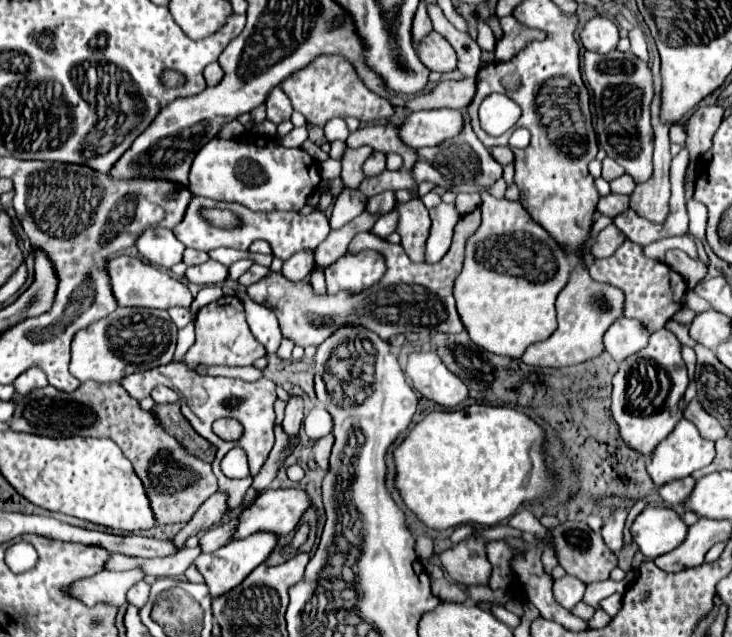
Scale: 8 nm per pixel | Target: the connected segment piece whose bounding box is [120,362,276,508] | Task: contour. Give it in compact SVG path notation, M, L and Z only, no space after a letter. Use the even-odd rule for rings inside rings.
M172 362L172 364L158 366L158 368L146 370L146 372L134 372L130 376L126 376L126 380L122 380L120 384L126 388L126 392L130 392L130 396L134 396L134 400L146 398L150 394L150 390L154 386L160 386L160 384L164 384L168 388L174 388L174 392L178 392L178 396L180 396L178 404L182 408L182 416L190 422L190 426L202 438L206 438L212 446L218 448L216 458L212 462L214 476L218 478L218 490L226 492L230 508L238 508L246 490L248 490L248 486L252 484L254 474L260 472L262 464L266 462L266 458L268 458L268 454L274 446L274 430L272 430L274 420L276 420L276 416L274 416L274 400L276 400L274 382L268 380L268 378L260 378L256 382L246 382L246 380L240 380L240 378L200 376L192 368L188 368L184 362ZM224 416L236 418L244 426L244 434L242 434L242 438L238 438L238 442L224 442L212 432L212 422L218 420L218 418L224 418ZM234 446L240 446L246 452L248 464L250 464L250 474L242 480L230 480L220 472L220 460Z

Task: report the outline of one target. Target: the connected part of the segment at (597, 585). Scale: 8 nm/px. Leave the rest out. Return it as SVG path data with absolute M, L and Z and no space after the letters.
M632 570L626 574L626 578L622 582L614 582L614 580L604 580L604 582L594 582L586 586L586 594L584 594L584 602L588 602L590 606L598 608L598 602L610 594L624 594L626 588L630 584L634 584L634 580L638 580L638 572Z

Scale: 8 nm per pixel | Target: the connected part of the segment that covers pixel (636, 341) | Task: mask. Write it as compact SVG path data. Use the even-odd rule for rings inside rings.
M620 316L604 334L604 348L616 360L622 362L626 356L638 352L648 344L648 332L638 324L638 320L630 320Z

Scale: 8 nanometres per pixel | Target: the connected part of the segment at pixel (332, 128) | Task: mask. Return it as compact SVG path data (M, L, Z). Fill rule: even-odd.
M332 118L324 126L324 134L328 142L334 142L334 140L346 140L350 136L350 130L342 118Z

